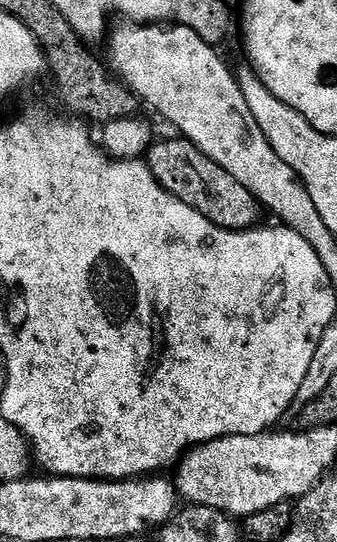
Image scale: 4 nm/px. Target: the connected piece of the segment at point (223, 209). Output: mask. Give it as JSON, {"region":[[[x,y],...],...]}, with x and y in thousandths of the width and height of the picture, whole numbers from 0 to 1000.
{"region":[[[543,251],[487,255],[454,260],[433,282],[433,297],[457,332],[504,362],[564,376],[576,391],[611,399],[641,417],[674,424],[742,424],[774,415],[777,382],[772,371],[718,347],[659,303],[635,303],[623,288],[611,288],[570,262]]]}

